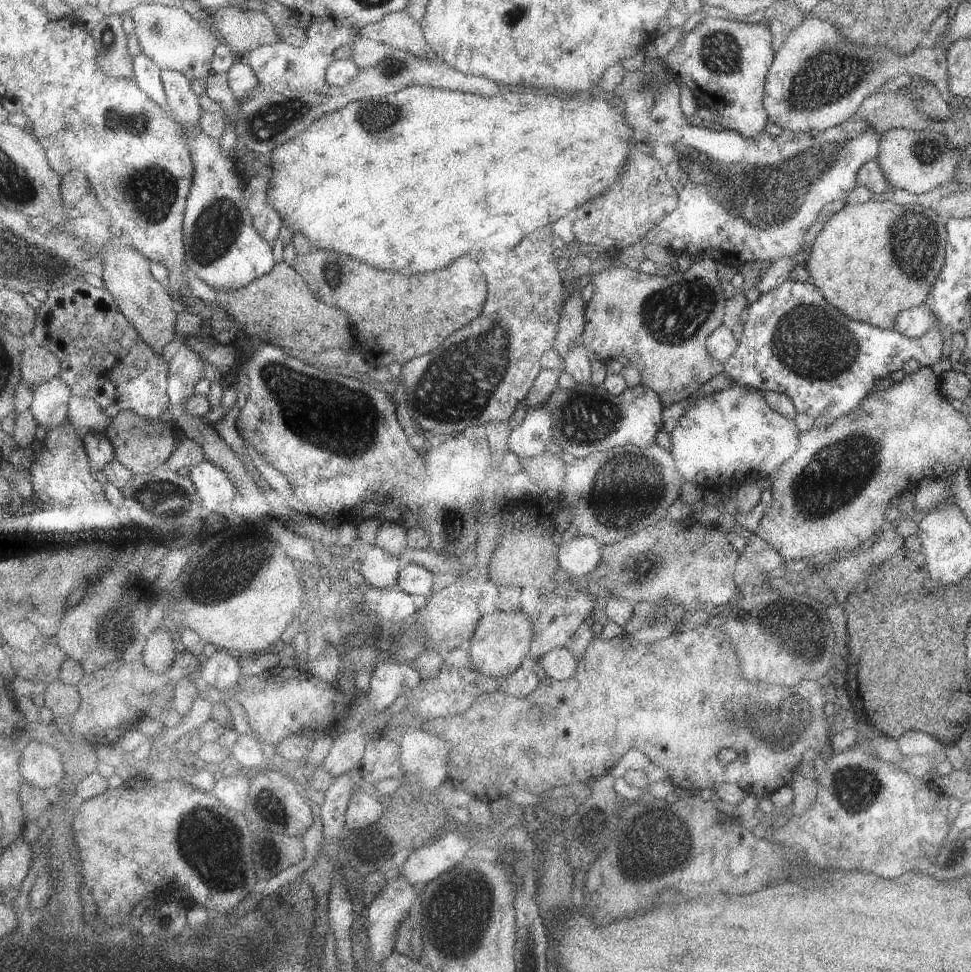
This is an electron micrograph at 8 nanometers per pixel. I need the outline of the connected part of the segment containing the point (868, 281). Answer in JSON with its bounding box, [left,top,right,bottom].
[805,199,946,330]

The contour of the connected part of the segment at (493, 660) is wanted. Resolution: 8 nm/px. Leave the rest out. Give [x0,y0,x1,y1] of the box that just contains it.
[467,611,533,678]

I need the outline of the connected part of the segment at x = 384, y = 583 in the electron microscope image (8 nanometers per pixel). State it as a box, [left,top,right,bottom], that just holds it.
[361,547,404,588]

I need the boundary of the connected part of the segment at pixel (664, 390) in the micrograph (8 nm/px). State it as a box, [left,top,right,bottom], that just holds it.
[581,260,725,408]

